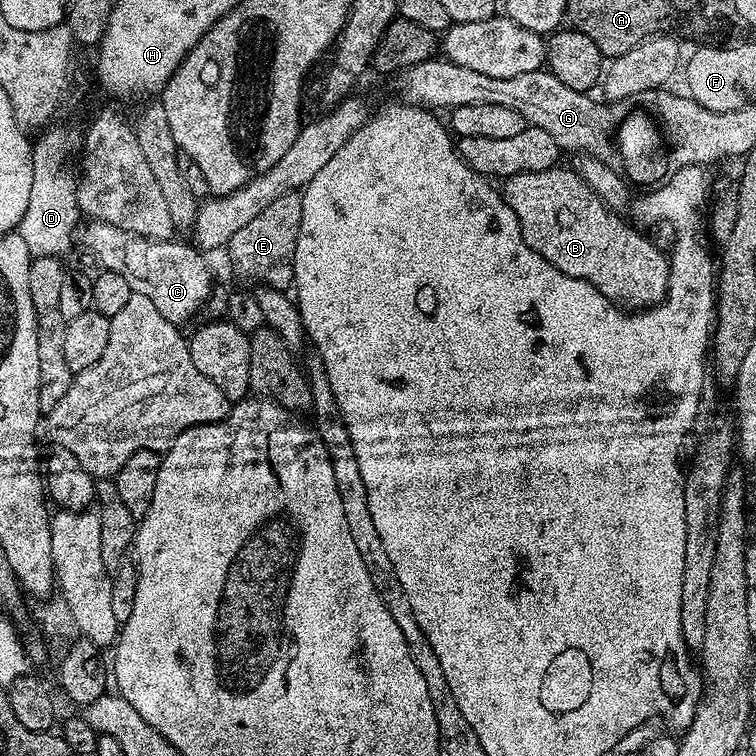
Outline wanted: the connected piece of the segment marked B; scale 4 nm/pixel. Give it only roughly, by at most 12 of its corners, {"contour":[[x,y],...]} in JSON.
{"contour":[[563,166],[503,181],[530,250],[628,310],[669,257]]}

